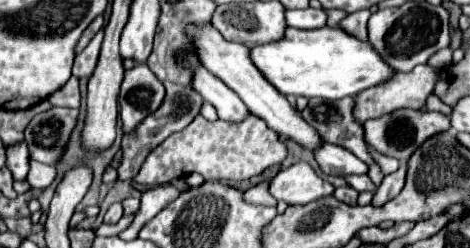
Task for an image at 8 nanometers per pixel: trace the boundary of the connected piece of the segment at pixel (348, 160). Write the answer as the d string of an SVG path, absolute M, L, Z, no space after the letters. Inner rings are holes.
M322 143L316 149L316 161L326 175L350 175L350 173L366 173L366 163L362 163L356 155L348 153L344 147L334 143Z

